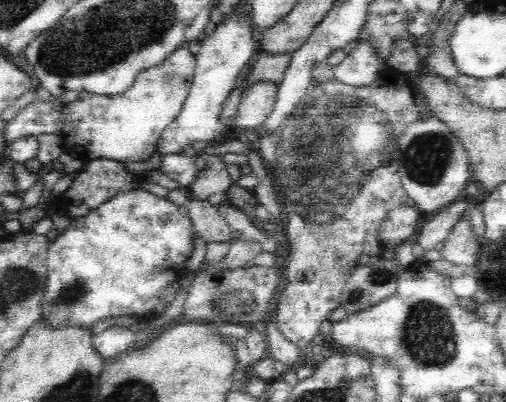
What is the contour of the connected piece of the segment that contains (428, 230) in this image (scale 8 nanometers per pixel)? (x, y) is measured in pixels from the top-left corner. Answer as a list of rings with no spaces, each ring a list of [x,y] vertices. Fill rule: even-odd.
[[[457,201],[446,207],[444,211],[436,213],[430,221],[423,223],[422,230],[418,233],[417,243],[427,251],[434,248],[438,242],[444,242],[458,216],[468,210],[469,207]]]

